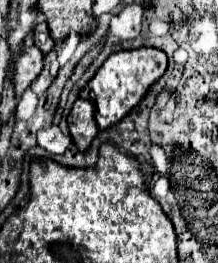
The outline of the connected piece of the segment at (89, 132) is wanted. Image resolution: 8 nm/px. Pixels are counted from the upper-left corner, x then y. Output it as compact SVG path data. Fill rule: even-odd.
M78 98L68 114L68 128L74 144L80 152L86 152L92 138L98 134L98 126L94 120L94 106L90 100Z

